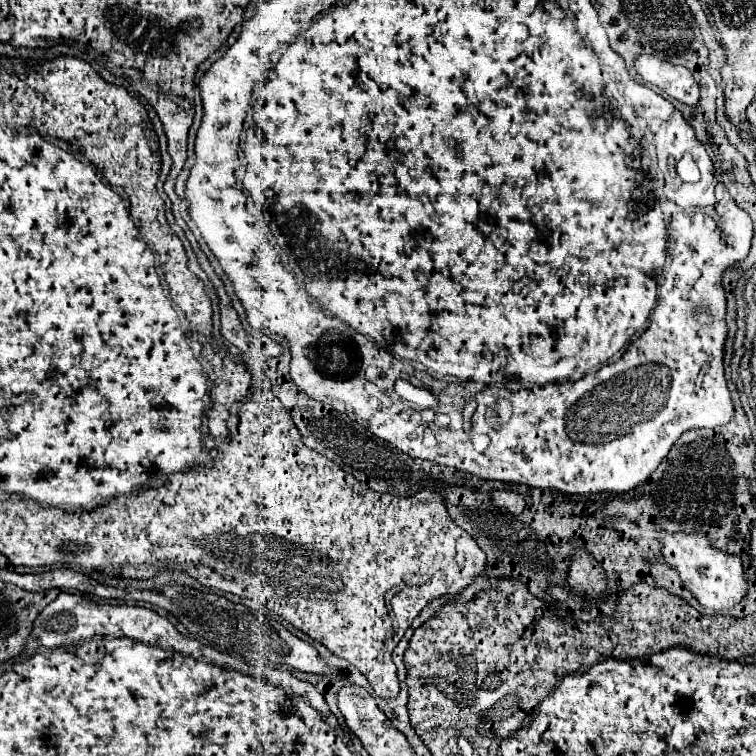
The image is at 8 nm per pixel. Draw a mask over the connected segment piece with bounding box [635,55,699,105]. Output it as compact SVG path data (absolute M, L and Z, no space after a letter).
M641 55L635 61L635 69L645 83L659 87L673 99L685 105L695 105L699 101L699 85L687 67L671 65L653 55Z

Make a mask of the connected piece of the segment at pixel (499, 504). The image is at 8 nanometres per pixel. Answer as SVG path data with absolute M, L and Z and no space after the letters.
M493 489L491 499L497 509L504 509L504 512L511 515L519 515L525 509L525 499L513 489Z

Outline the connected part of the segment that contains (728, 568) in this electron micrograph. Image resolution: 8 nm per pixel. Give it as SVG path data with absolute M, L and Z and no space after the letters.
M657 529L657 539L661 543L661 551L657 555L663 557L663 561L679 573L683 587L689 589L703 607L709 607L713 611L729 611L733 605L745 599L749 591L747 573L743 571L743 563L737 553L727 553L713 547L709 537L701 531L665 533L663 529Z

